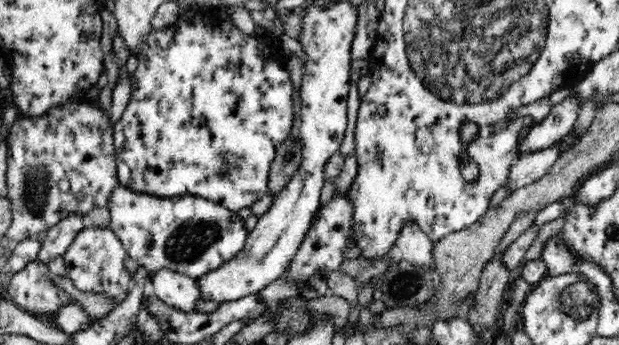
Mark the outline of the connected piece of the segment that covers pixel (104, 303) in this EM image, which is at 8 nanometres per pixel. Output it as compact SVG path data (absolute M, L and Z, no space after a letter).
M53 275L53 281L83 306L90 319L103 318L109 312L113 311L115 303L118 302L118 298L111 297L111 294L108 292L89 292L77 289L77 287L71 283L71 279L67 279L67 277L63 279L63 277Z

